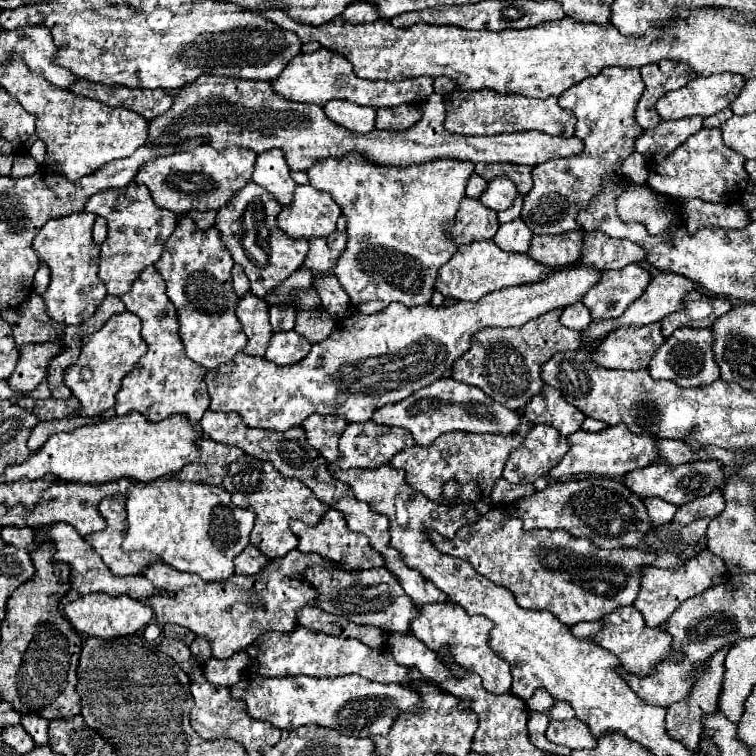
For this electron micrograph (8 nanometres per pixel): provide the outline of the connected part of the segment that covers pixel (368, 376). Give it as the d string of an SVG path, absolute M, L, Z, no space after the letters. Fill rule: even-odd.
M575 267L567 271L563 269L541 283L493 291L475 303L457 301L455 305L449 305L449 307L423 305L423 307L411 307L411 309L399 303L391 303L381 313L373 313L373 315L355 313L353 317L349 317L349 329L341 325L335 327L333 335L329 335L323 343L313 345L309 355L301 363L295 363L293 367L277 367L275 363L263 357L251 357L251 355L239 353L233 363L223 365L221 369L207 371L203 379L207 383L207 391L211 397L209 409L237 411L243 417L245 425L275 429L275 431L287 431L295 425L301 425L313 413L341 415L349 423L369 421L377 409L385 405L393 405L413 395L415 391L431 385L443 375L447 375L451 369L451 363L455 363L471 347L477 331L485 327L519 327L529 319L535 319L555 307L567 307L571 303L577 303L589 291L589 287L597 283L599 277L601 273L591 267Z

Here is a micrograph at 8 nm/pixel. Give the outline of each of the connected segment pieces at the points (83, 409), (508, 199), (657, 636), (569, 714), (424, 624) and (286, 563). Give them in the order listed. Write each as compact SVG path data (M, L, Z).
M129 311L109 317L97 333L83 337L81 355L65 371L65 385L81 403L73 417L99 417L103 411L111 409L115 405L115 393L119 391L123 375L133 371L145 353L147 343L141 337L141 319Z
M495 179L487 185L485 193L481 195L481 203L493 211L503 211L509 207L509 203L513 203L515 195L517 195L517 189L515 189L513 181Z
M617 607L609 615L605 615L603 621L605 627L601 633L597 633L595 641L601 643L601 647L611 651L613 655L617 655L621 659L623 669L633 675L645 677L651 675L659 663L665 663L665 659L675 659L675 661L683 659L683 651L673 649L671 635L663 627L647 627L641 613L637 613L635 607Z
M559 701L559 703L551 709L551 719L555 719L555 721L573 719L573 717L575 717L575 711L573 711L573 707L569 707L569 703L565 703L565 701Z
M447 601L437 605L427 605L419 609L419 617L411 621L411 633L421 639L429 649L439 651L443 645L447 645L453 653L453 661L475 671L483 679L483 687L489 693L509 693L511 691L511 673L509 663L505 663L497 653L493 653L487 645L489 631L493 623L481 615L469 617L459 605Z
M289 551L285 557L271 559L259 573L255 575L233 574L221 581L203 581L199 575L181 573L167 563L155 563L145 571L145 577L159 589L167 593L175 593L175 599L165 595L149 597L149 607L155 613L159 625L175 623L191 629L195 635L203 635L209 639L213 657L227 659L233 653L249 647L257 641L259 635L267 631L289 633L299 627L297 611L301 607L317 605L317 589L303 581L303 571L321 565L325 569L337 569L337 563L329 563L329 559L321 559L321 555L305 555L303 551Z

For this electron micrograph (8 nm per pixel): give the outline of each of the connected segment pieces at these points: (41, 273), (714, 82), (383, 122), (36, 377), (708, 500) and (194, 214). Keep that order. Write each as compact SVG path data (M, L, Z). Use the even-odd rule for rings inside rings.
M41 263L39 271L35 273L35 293L43 295L45 289L47 289L47 285L49 285L49 269L45 269L43 263Z
M721 73L721 75L711 75L711 77L697 77L693 81L689 81L685 87L671 91L667 95L663 95L657 101L657 113L661 119L665 121L675 121L675 119L683 119L683 117L693 117L693 115L701 115L701 117L709 117L715 115L717 111L725 109L741 91L745 79L741 75L733 75L733 73Z
M393 107L393 109L377 109L376 128L403 131L415 125L421 119L421 109L417 107Z
M41 343L41 345L21 347L17 367L9 377L9 385L25 395L33 391L47 375L49 359L59 351L61 351L61 343Z
M713 491L707 497L699 497L687 505L681 505L673 517L673 521L677 521L679 525L689 525L689 521L701 519L701 517L717 517L721 515L721 511L725 509L725 499L721 491Z
M189 211L189 213L181 213L181 215L189 215L189 217L197 223L197 227L199 227L201 231L209 231L209 229L215 225L217 211L203 211L203 213L199 213L199 211Z

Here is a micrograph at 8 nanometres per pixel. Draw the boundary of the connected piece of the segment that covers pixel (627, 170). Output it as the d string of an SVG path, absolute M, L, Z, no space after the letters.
M631 153L625 159L621 171L627 177L627 181L631 181L631 183L645 183L649 177L649 167L647 167L647 161L641 153Z

